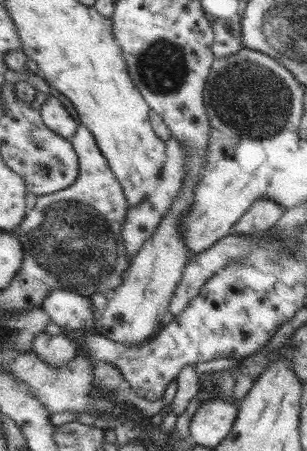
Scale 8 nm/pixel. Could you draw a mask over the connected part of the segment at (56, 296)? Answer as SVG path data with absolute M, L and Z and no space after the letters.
M54 290L43 301L41 307L60 329L82 335L86 327L94 327L94 312L90 298L76 292Z

